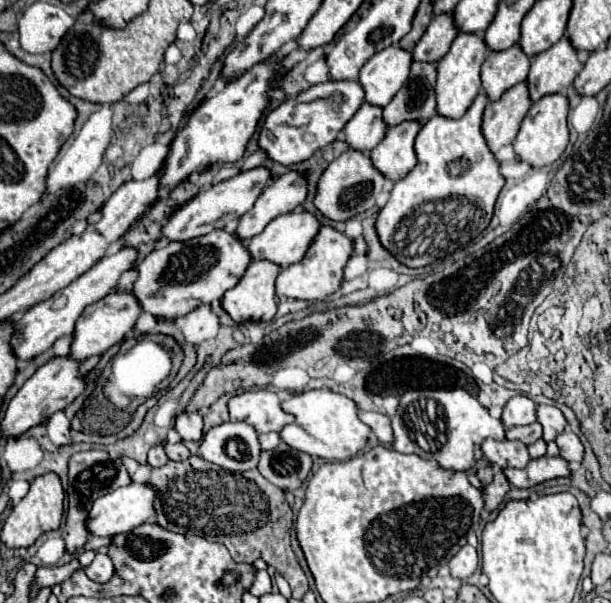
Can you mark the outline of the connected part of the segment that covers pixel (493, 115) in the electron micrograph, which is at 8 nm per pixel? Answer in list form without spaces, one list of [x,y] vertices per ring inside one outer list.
[[[517,84],[507,90],[501,100],[495,104],[487,104],[483,112],[481,134],[487,142],[487,148],[497,154],[499,148],[511,144],[519,132],[521,120],[531,108],[531,100],[527,100],[527,84]]]

